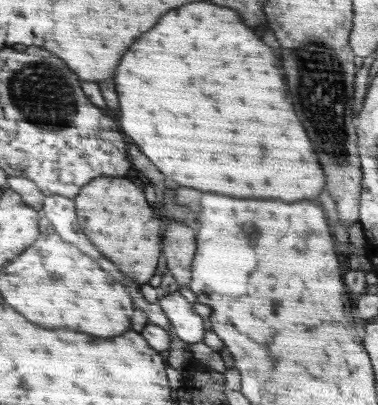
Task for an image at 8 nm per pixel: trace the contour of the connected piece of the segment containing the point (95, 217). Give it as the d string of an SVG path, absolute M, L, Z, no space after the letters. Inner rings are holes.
M98 178L84 188L76 201L80 211L80 223L84 231L90 235L90 239L102 249L102 253L110 257L114 263L118 263L125 275L130 275L138 283L148 283L158 272L158 261L162 255L162 221L160 215L154 213L154 209L148 205L144 189L130 179L112 181L112 179Z

